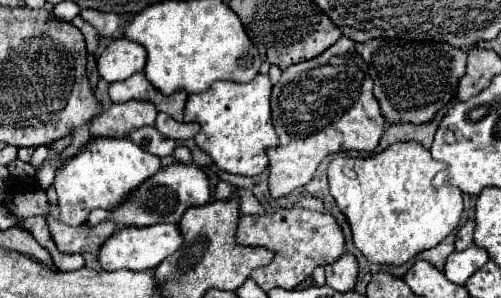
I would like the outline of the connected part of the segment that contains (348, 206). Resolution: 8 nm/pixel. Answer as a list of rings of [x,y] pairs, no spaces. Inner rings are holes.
[[[417,141],[393,143],[377,155],[369,157],[335,157],[329,163],[329,189],[337,201],[341,213],[347,217],[355,247],[371,261],[385,265],[403,265],[417,253],[439,245],[457,225],[463,213],[463,193],[457,187],[435,189],[431,179],[435,177],[435,159]]]

